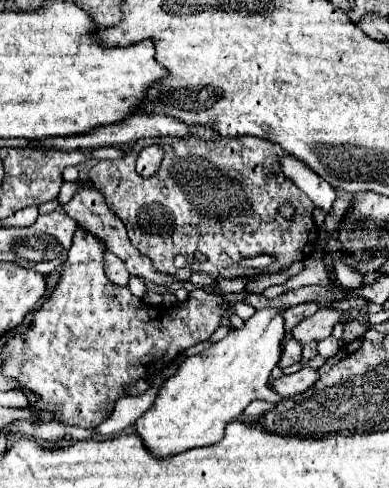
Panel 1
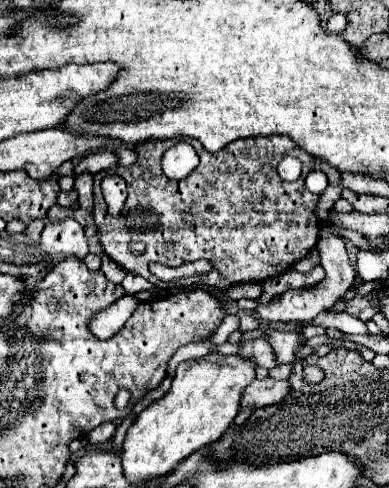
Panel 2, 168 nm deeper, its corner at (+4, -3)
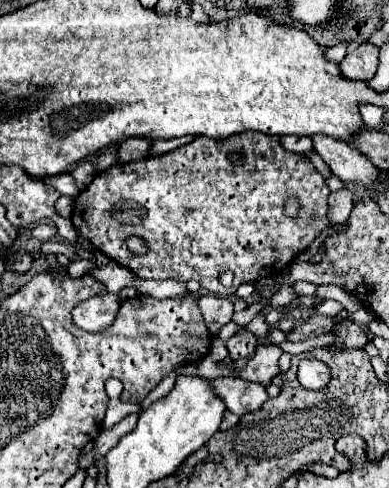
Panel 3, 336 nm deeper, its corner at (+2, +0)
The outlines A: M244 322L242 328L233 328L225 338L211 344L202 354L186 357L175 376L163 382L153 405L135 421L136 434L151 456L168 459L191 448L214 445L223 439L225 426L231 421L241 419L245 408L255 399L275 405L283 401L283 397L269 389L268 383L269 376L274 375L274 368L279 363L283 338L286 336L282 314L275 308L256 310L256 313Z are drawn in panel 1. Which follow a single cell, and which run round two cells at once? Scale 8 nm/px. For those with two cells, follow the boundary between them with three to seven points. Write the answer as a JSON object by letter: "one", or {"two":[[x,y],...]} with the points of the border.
{"A":"one"}

